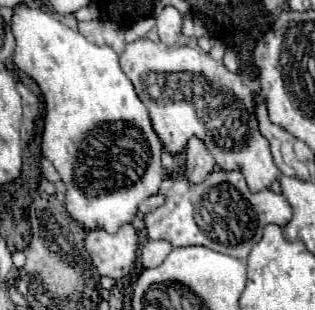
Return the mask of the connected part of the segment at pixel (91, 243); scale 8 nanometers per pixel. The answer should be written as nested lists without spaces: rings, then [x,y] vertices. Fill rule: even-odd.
[[[123,224],[115,234],[101,228],[91,230],[85,238],[85,250],[101,276],[119,280],[135,268],[137,230],[131,224]]]

